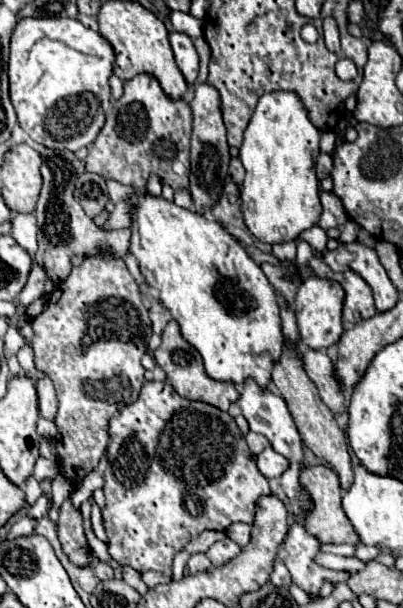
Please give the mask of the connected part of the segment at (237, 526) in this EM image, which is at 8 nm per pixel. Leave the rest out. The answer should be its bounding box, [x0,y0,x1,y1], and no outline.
[226,523,252,547]

